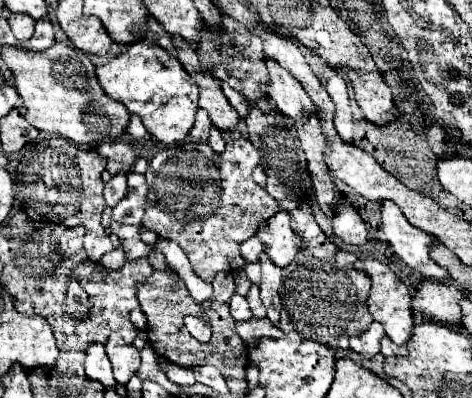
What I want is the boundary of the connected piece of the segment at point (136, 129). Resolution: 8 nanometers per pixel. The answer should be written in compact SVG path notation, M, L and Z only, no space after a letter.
M130 115L130 123L128 123L128 129L126 129L134 139L146 139L148 137L148 131L146 127L142 125L142 121L134 115Z

